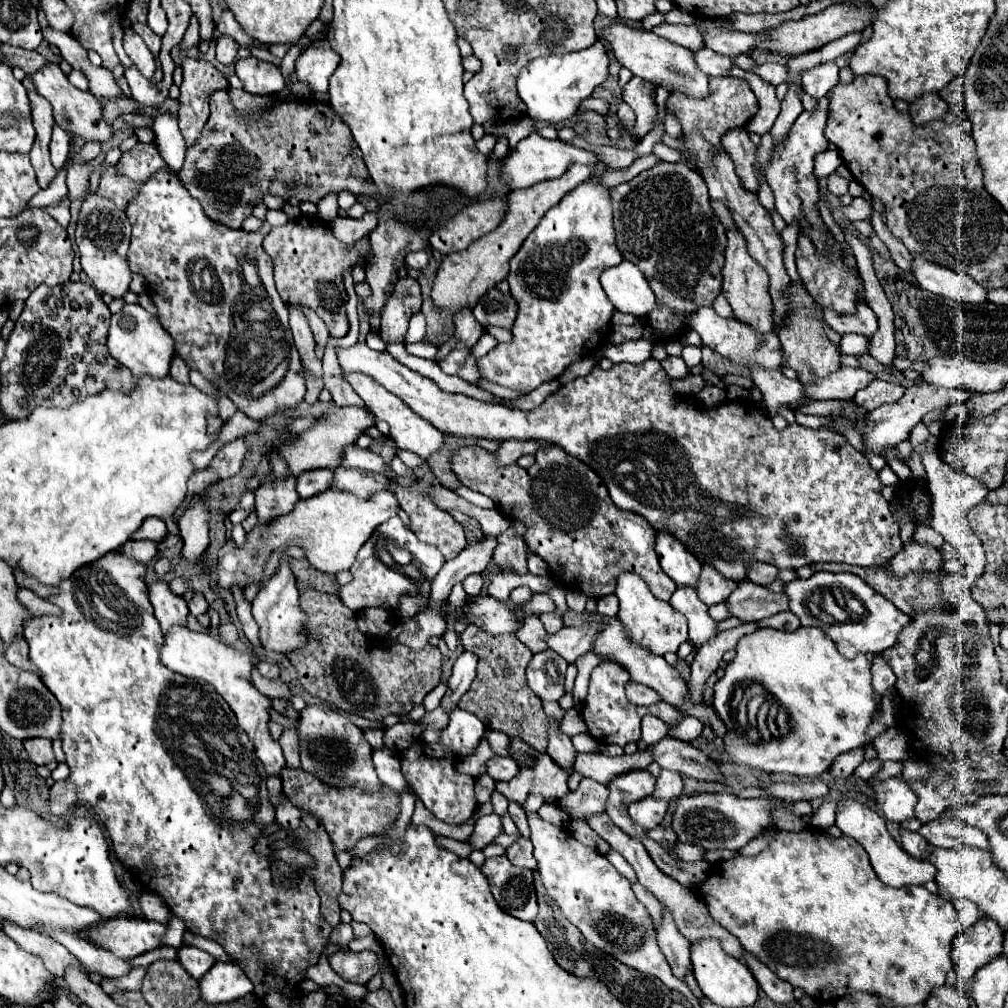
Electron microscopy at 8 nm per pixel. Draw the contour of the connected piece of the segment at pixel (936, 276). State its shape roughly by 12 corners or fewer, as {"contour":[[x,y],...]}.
{"contour":[[915,256],[921,288],[955,302],[983,304],[987,290],[969,276]]}

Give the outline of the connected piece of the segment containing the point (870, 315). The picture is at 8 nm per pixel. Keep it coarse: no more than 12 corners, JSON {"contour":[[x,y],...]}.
{"contour":[[867,304],[853,314],[823,308],[825,322],[841,336],[855,332],[871,338],[877,316]]}

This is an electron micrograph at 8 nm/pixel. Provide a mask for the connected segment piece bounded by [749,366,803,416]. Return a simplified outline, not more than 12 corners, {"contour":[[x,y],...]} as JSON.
{"contour":[[751,370],[753,384],[763,392],[767,412],[803,398],[801,382],[781,370]]}

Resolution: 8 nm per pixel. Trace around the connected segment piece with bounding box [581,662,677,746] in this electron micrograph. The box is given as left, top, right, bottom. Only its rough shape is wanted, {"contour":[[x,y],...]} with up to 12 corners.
{"contour":[[601,662],[589,680],[583,720],[601,744],[637,742],[641,718],[665,724],[677,716],[667,702],[627,700],[629,672]]}

